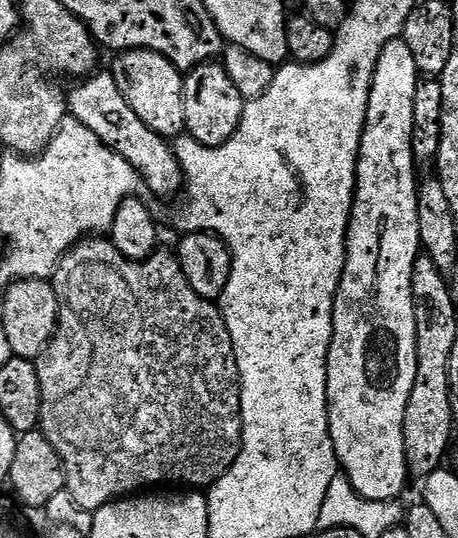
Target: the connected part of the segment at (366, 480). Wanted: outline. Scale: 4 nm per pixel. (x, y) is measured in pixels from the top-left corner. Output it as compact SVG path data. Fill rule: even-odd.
M398 38L387 42L387 46L383 46L383 52L379 54L379 62L375 62L375 74L371 82L371 94L367 102L367 122L363 130L363 138L359 146L359 158L357 159L357 191L353 193L353 209L349 215L349 233L345 239L345 265L343 266L343 274L341 281L337 287L335 294L335 302L333 303L333 337L331 338L331 346L329 347L329 357L327 358L327 406L329 407L329 433L331 434L331 442L335 446L335 454L340 471L351 482L351 486L360 496L368 500L397 500L400 492L404 490L405 483L410 483L409 467L407 466L407 458L405 457L405 447L403 446L403 418L407 414L407 398L411 398L411 386L415 386L415 370L417 369L417 335L415 334L415 306L413 305L413 295L411 294L411 270L415 266L417 257L422 251L421 239L419 238L419 210L417 209L417 190L419 187L418 169L415 167L412 154L412 127L414 125L414 107L415 107L415 88L419 79L419 73L415 66L413 55L411 55L410 47L407 42Z

